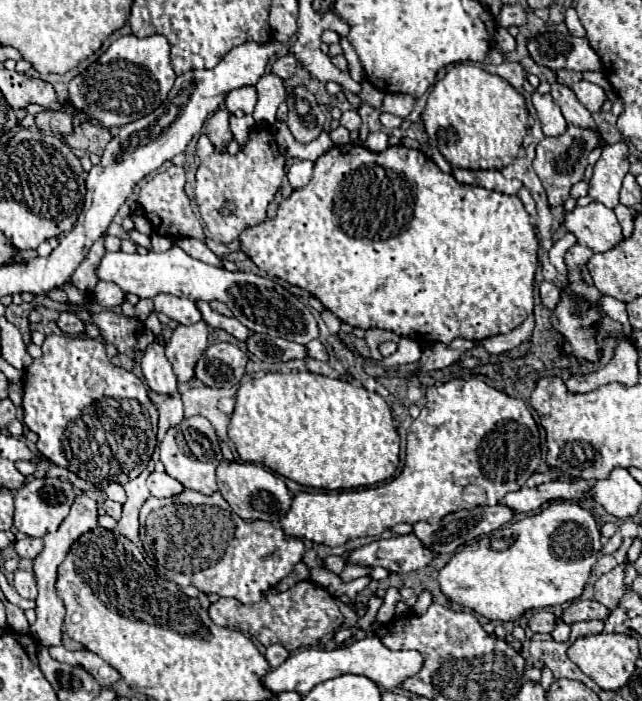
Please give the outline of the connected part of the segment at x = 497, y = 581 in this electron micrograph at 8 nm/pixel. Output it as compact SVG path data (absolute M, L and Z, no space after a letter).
M551 502L539 514L505 524L489 536L479 538L479 542L469 544L461 552L453 554L449 564L439 572L441 590L449 600L467 606L469 610L489 618L491 622L517 620L523 612L531 608L545 608L571 602L581 596L585 584L589 582L591 568L597 562L597 554L603 546L599 528L601 526L597 524L595 514L583 508L579 502Z

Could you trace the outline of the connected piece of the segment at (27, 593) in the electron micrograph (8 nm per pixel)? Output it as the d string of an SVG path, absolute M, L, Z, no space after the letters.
M15 570L13 586L15 586L15 590L17 590L23 598L27 598L27 600L35 600L35 596L37 596L37 584L35 584L35 576L33 576L33 572Z

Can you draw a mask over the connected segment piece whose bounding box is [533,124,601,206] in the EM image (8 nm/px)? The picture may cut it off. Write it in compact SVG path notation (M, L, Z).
M567 124L567 130L561 136L553 136L553 138L545 138L539 142L537 146L537 156L533 160L533 168L537 172L537 176L543 182L543 188L547 192L549 204L551 206L561 206L571 192L571 186L577 184L579 180L583 180L587 162L587 142L599 142L599 128L579 128L573 124Z

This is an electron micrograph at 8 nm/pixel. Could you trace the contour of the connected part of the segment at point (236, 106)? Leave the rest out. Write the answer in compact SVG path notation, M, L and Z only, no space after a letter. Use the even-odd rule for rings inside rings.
M243 86L239 90L233 90L231 94L227 94L227 110L241 118L245 114L253 114L255 110L255 104L257 104L257 92L255 92L255 86Z

